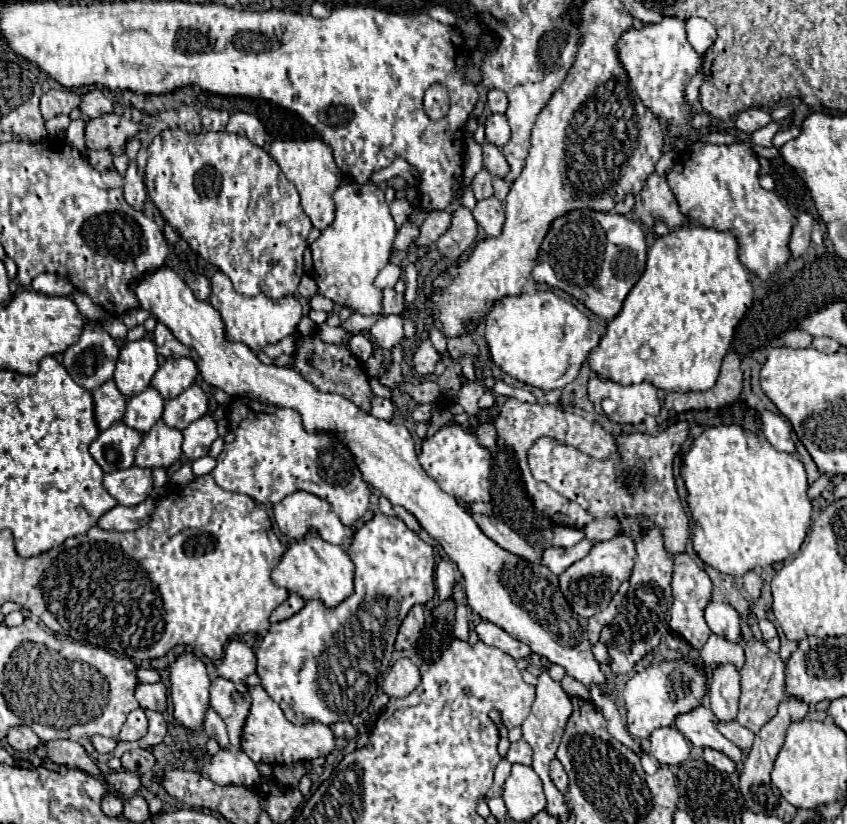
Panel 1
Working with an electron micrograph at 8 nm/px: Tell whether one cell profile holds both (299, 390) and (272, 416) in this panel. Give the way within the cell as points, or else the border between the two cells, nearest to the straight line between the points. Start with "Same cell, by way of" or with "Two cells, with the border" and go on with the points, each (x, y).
Two cells, with the border (232, 399), (248, 397), (248, 399), (255, 399), (272, 407), (292, 408), (302, 416), (302, 425), (308, 433), (332, 433), (332, 435)

